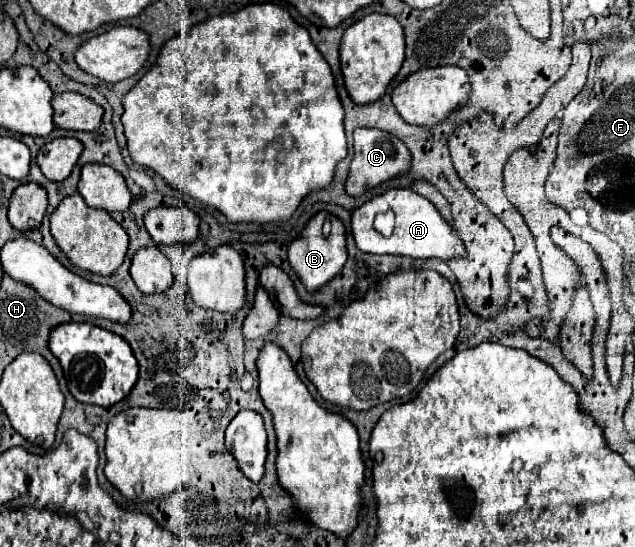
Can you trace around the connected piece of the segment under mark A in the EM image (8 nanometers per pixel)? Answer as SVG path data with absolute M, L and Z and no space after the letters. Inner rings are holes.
M410 187L388 189L386 193L376 195L376 197L368 199L366 203L362 203L360 207L356 207L352 211L352 237L354 237L356 247L360 251L374 253L374 255L408 255L414 259L438 257L444 261L450 261L452 257L466 255L462 241L450 229L450 225L440 217L440 213L432 207L432 203L426 197L412 191ZM388 209L392 209L396 213L396 227L390 237L384 237L374 229L372 223L374 223L376 213L388 211Z

